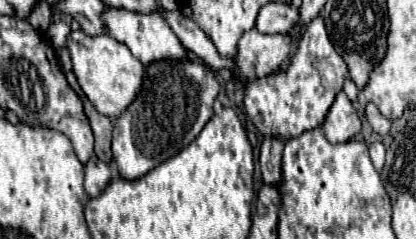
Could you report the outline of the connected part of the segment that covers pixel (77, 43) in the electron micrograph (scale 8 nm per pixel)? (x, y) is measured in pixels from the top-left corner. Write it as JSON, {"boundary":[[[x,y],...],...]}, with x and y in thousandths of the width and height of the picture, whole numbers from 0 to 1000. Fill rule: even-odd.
{"boundary":[[[168,130],[159,180],[173,230],[183,331],[202,397],[221,423],[236,473],[264,498],[288,490],[288,473],[298,473],[298,456],[327,414],[327,389],[337,389],[351,280],[337,255],[327,255],[327,238],[298,180],[269,163],[264,146],[212,155],[197,130]]]}

